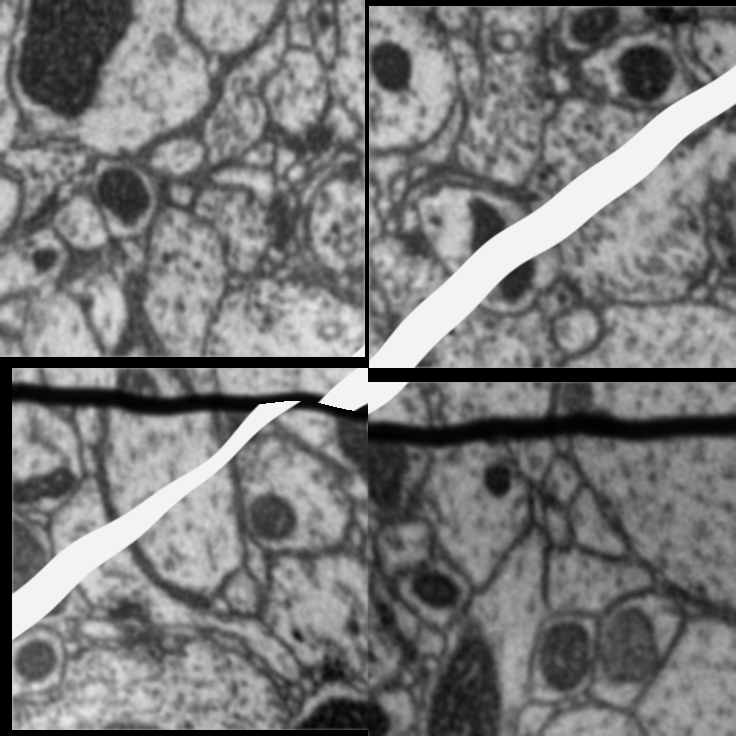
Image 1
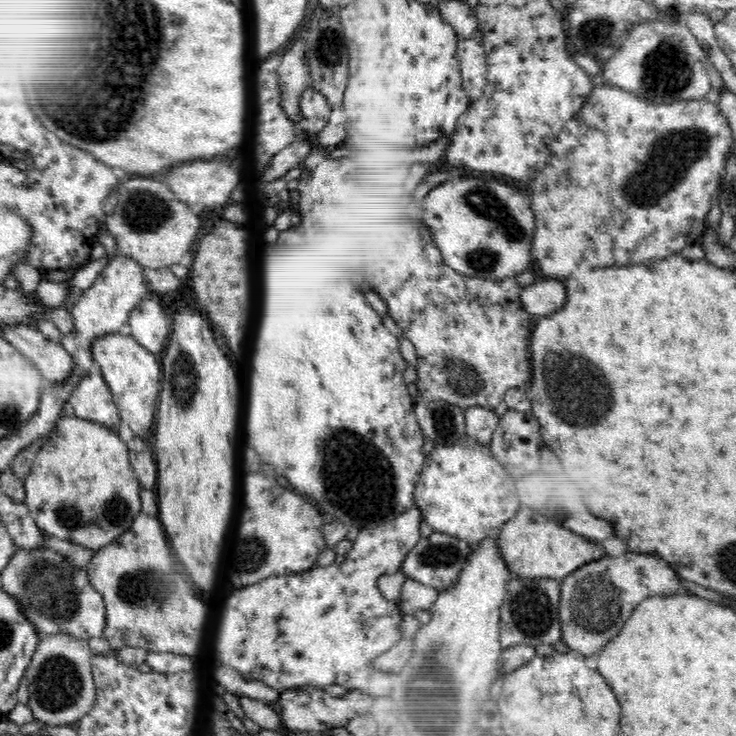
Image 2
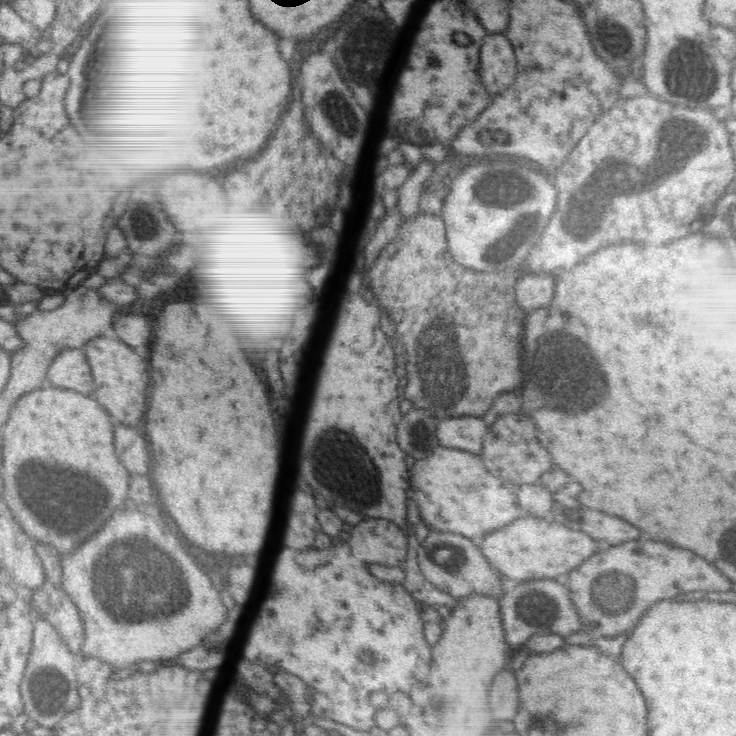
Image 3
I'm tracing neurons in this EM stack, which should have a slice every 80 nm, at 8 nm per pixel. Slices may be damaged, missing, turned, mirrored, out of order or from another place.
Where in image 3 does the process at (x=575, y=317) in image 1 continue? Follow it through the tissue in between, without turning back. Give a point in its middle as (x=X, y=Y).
(x=534, y=291)

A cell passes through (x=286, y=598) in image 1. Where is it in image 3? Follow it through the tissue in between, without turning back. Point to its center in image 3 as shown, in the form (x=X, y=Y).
(x=302, y=613)

